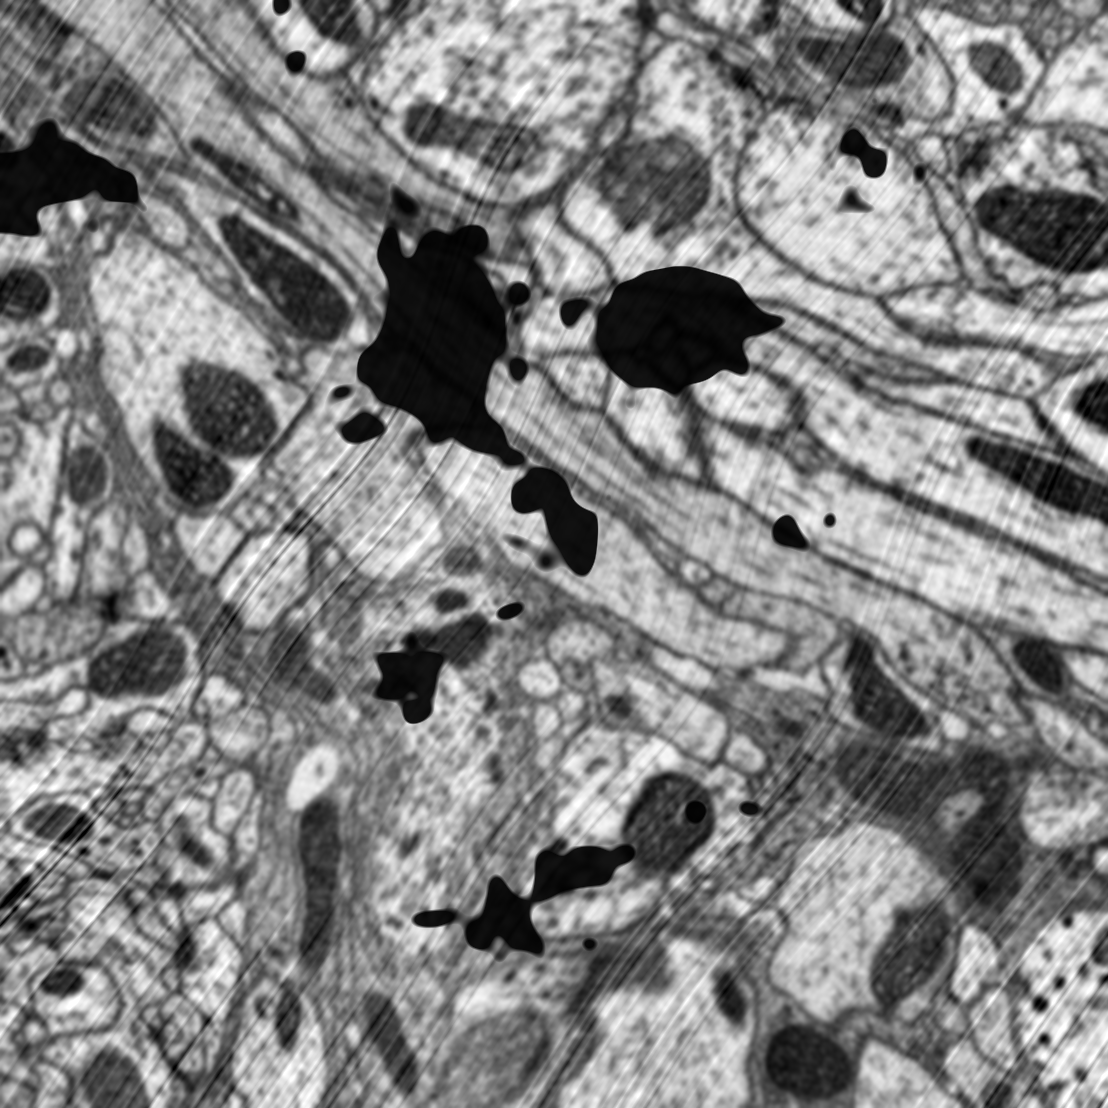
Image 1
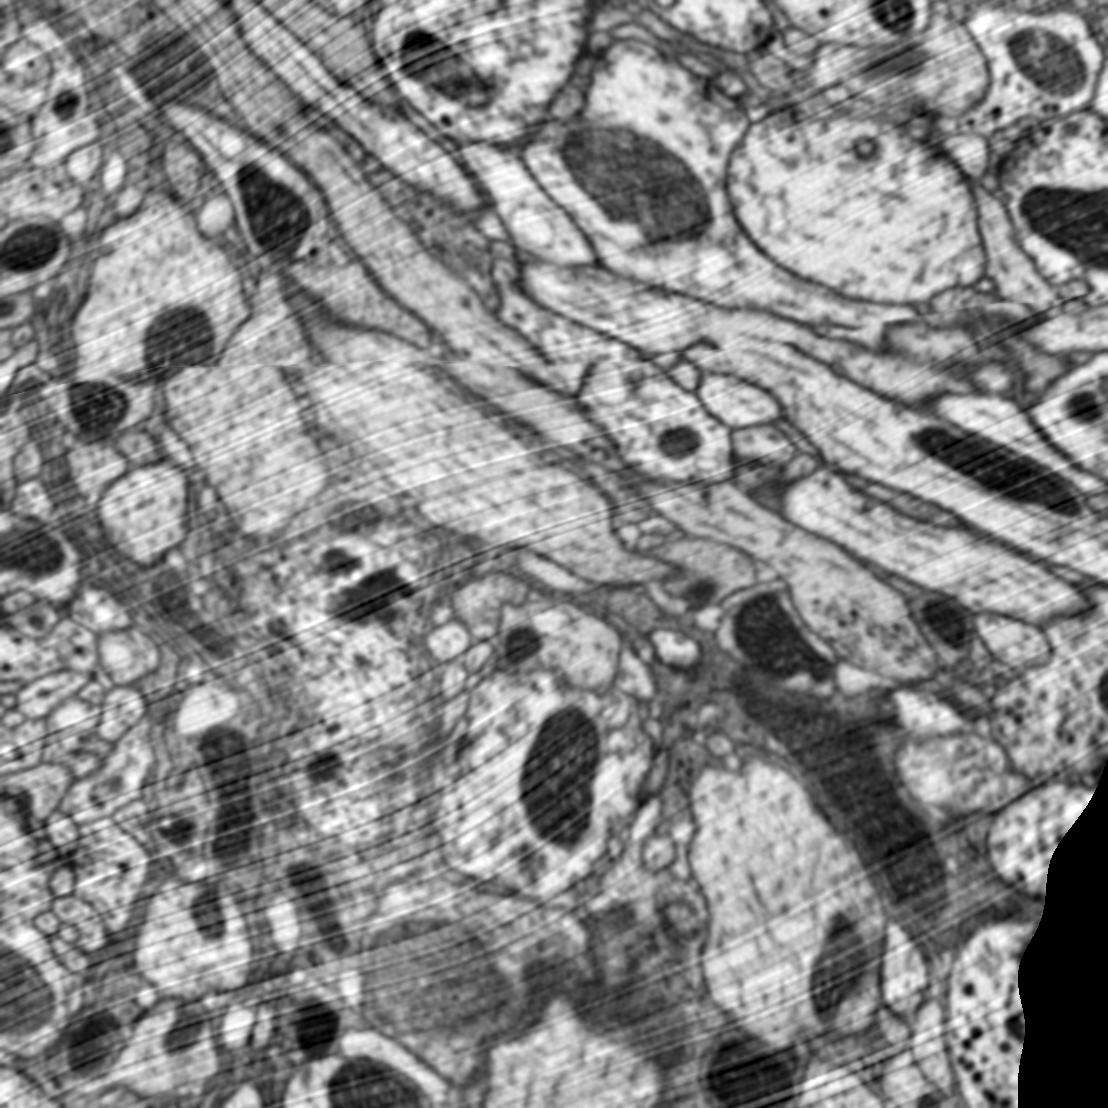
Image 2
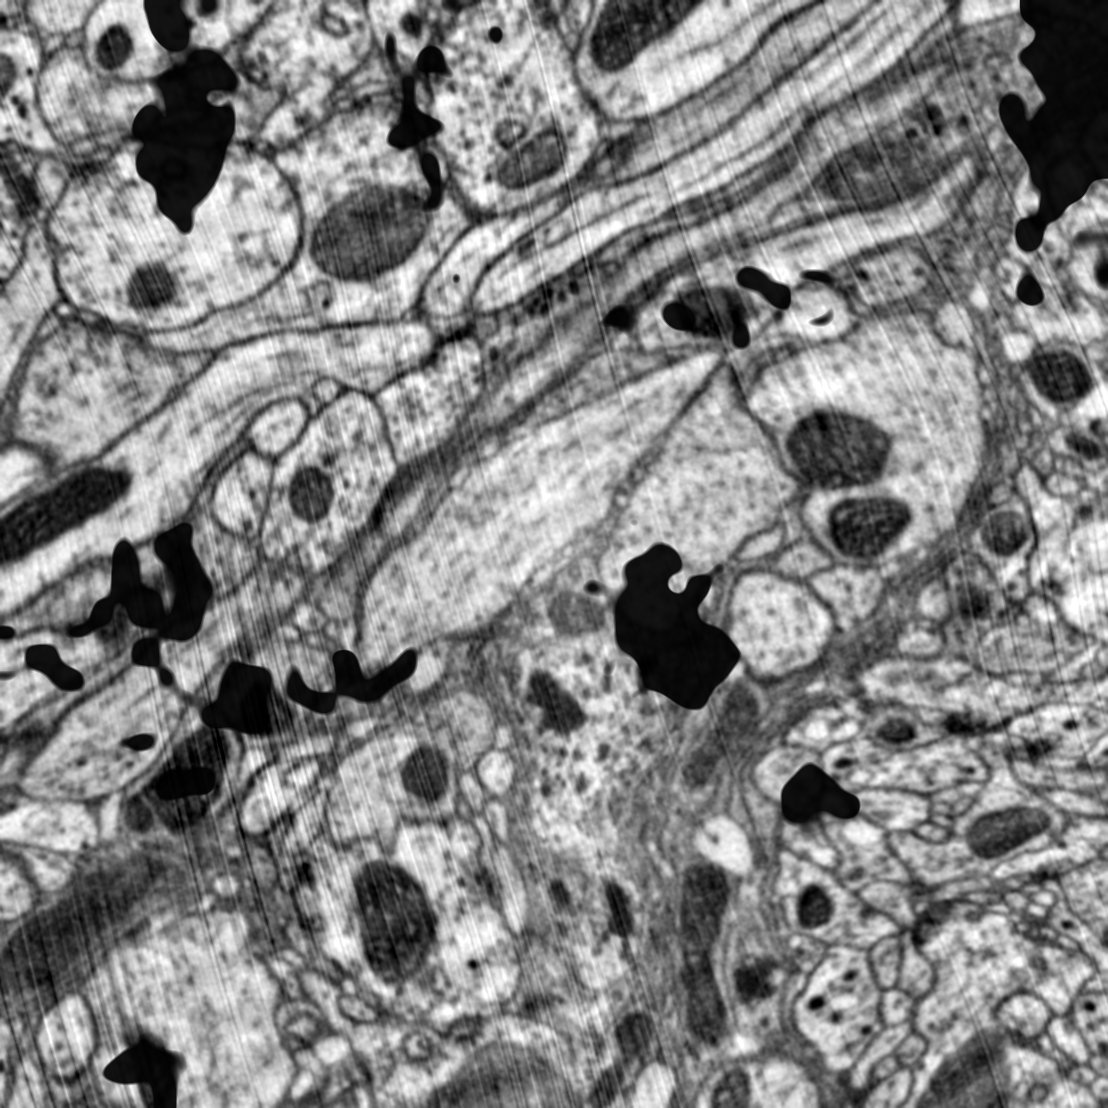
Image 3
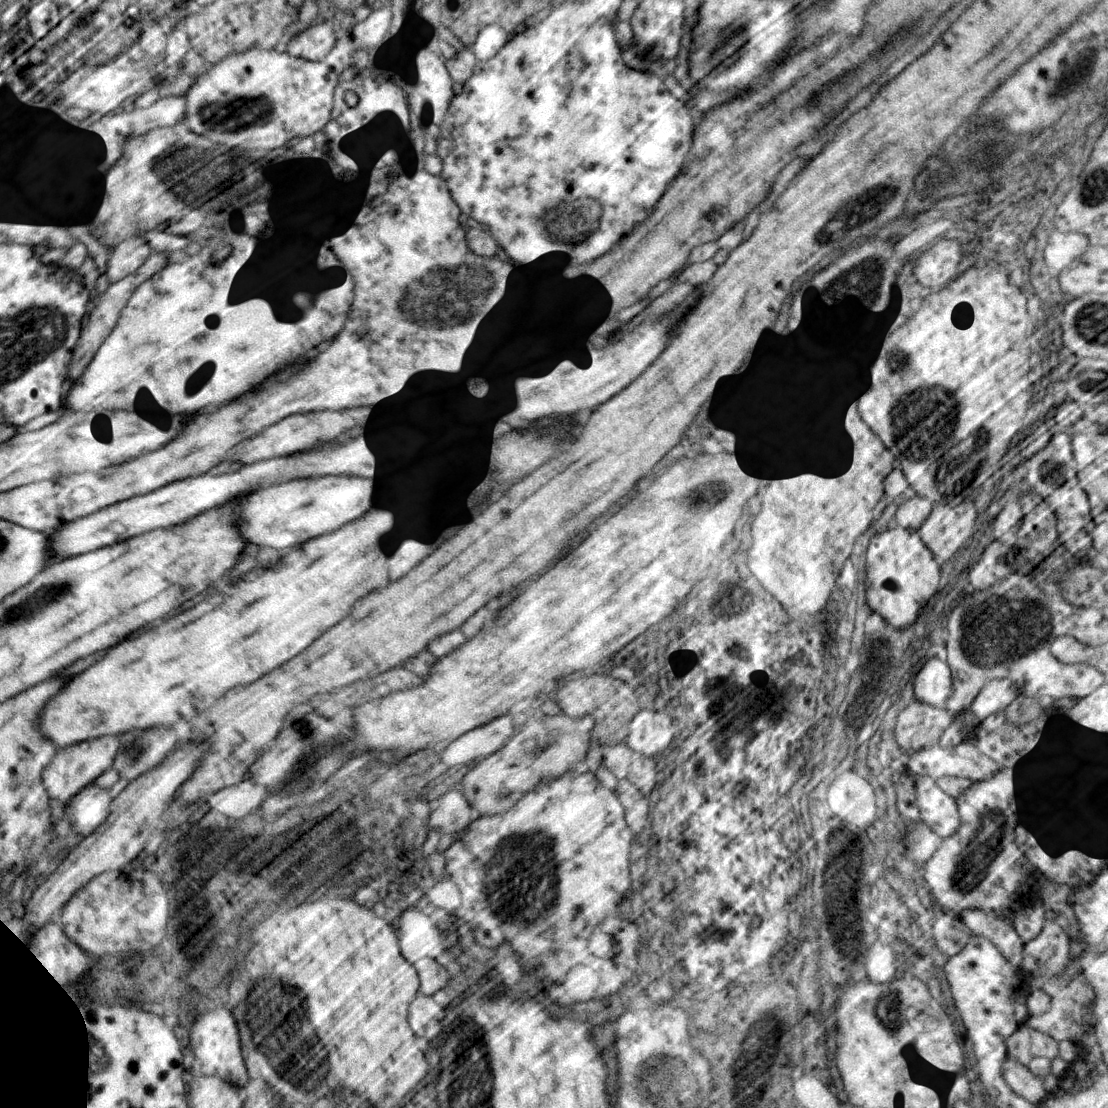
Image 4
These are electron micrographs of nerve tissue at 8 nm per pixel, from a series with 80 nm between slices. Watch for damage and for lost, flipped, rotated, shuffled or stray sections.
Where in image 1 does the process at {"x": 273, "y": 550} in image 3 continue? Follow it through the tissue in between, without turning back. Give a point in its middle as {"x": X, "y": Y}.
{"x": 652, "y": 420}

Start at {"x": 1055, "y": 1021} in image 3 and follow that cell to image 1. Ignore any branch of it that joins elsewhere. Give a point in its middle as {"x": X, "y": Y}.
{"x": 6, "y": 1019}

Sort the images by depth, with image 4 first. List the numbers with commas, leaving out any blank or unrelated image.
4, 1, 2, 3

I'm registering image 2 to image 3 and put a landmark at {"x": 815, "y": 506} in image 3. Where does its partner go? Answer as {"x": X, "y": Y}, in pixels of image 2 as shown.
{"x": 142, "y": 406}

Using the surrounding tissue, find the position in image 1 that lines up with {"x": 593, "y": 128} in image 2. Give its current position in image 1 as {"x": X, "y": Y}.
{"x": 631, "y": 141}

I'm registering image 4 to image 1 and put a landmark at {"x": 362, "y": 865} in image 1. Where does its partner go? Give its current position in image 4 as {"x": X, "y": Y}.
{"x": 801, "y": 892}

